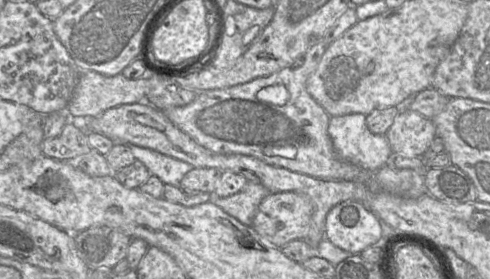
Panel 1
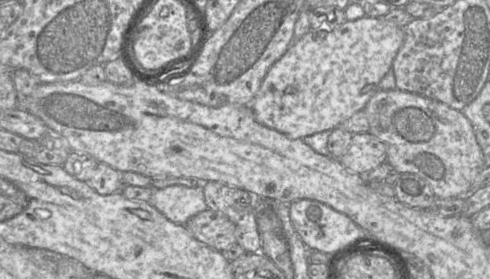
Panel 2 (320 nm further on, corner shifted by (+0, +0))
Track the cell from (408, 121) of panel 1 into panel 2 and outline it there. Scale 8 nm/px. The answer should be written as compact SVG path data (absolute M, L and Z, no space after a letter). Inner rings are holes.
M368 132L354 134L350 147L339 160L347 170L365 175L387 161L387 148Z

